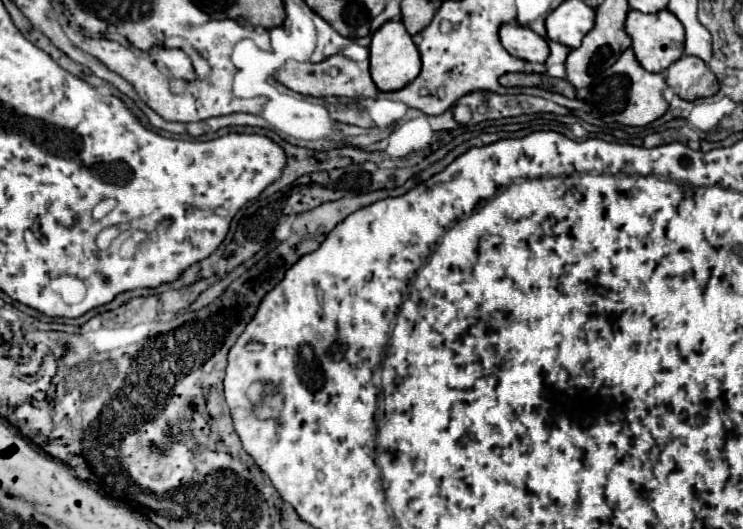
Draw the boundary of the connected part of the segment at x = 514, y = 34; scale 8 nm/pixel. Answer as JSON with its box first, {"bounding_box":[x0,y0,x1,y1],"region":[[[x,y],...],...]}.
{"bounding_box":[498,23,550,63],"region":[[[506,23],[498,31],[500,43],[504,49],[524,61],[534,61],[534,63],[544,63],[550,49],[548,41],[534,33],[530,27],[524,27],[520,23]]]}

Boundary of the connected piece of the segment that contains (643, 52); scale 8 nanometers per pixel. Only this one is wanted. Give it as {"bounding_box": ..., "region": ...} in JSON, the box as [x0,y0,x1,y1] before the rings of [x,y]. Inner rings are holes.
{"bounding_box":[626,9,684,73],"region":[[[632,9],[626,19],[626,33],[632,39],[632,49],[636,53],[638,63],[646,71],[662,73],[684,53],[684,27],[680,27],[680,21],[668,9],[652,13],[652,15],[644,15],[644,13]]]}

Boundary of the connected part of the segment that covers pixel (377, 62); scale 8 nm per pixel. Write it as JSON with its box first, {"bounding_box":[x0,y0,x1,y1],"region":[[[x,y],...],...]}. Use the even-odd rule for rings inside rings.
{"bounding_box":[370,21,422,93],"region":[[[388,21],[372,35],[370,75],[380,91],[386,93],[386,91],[398,91],[398,89],[406,87],[412,79],[416,79],[416,75],[420,73],[420,67],[422,67],[422,63],[420,63],[418,47],[414,45],[414,41],[408,35],[402,21]]]}

